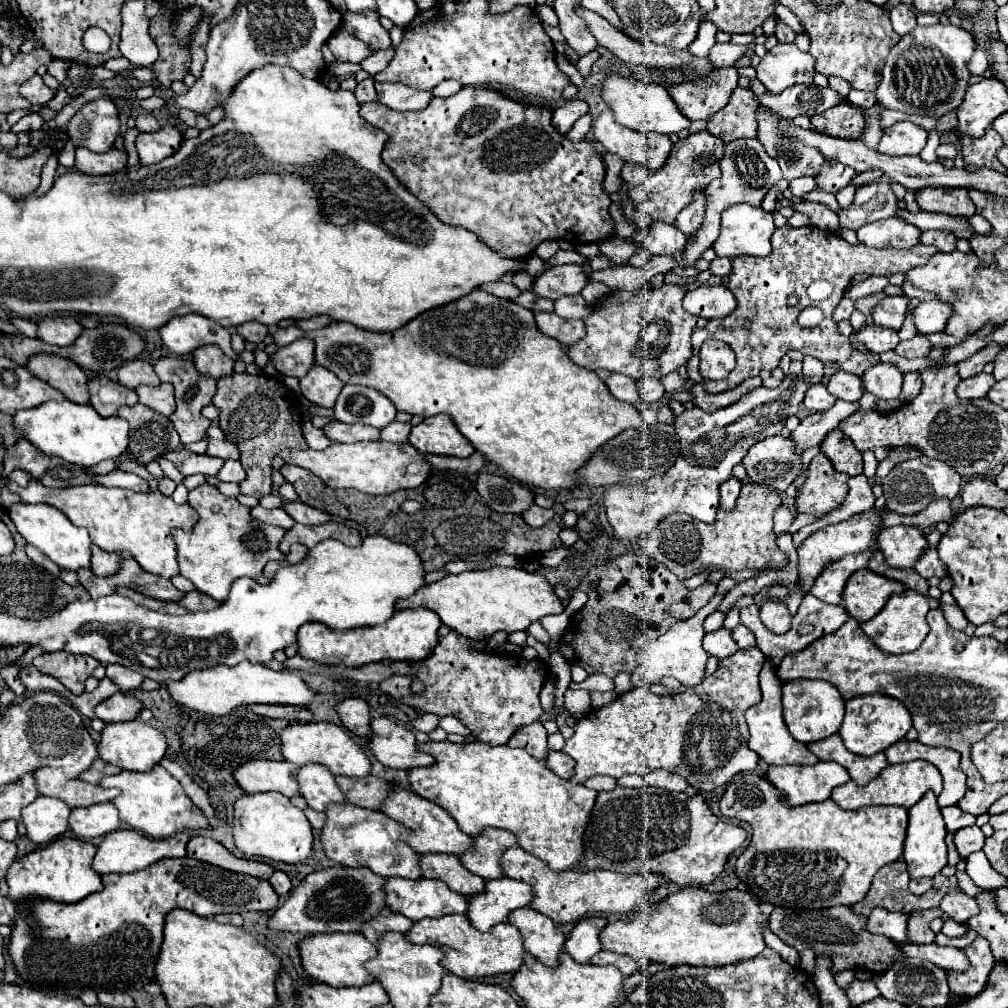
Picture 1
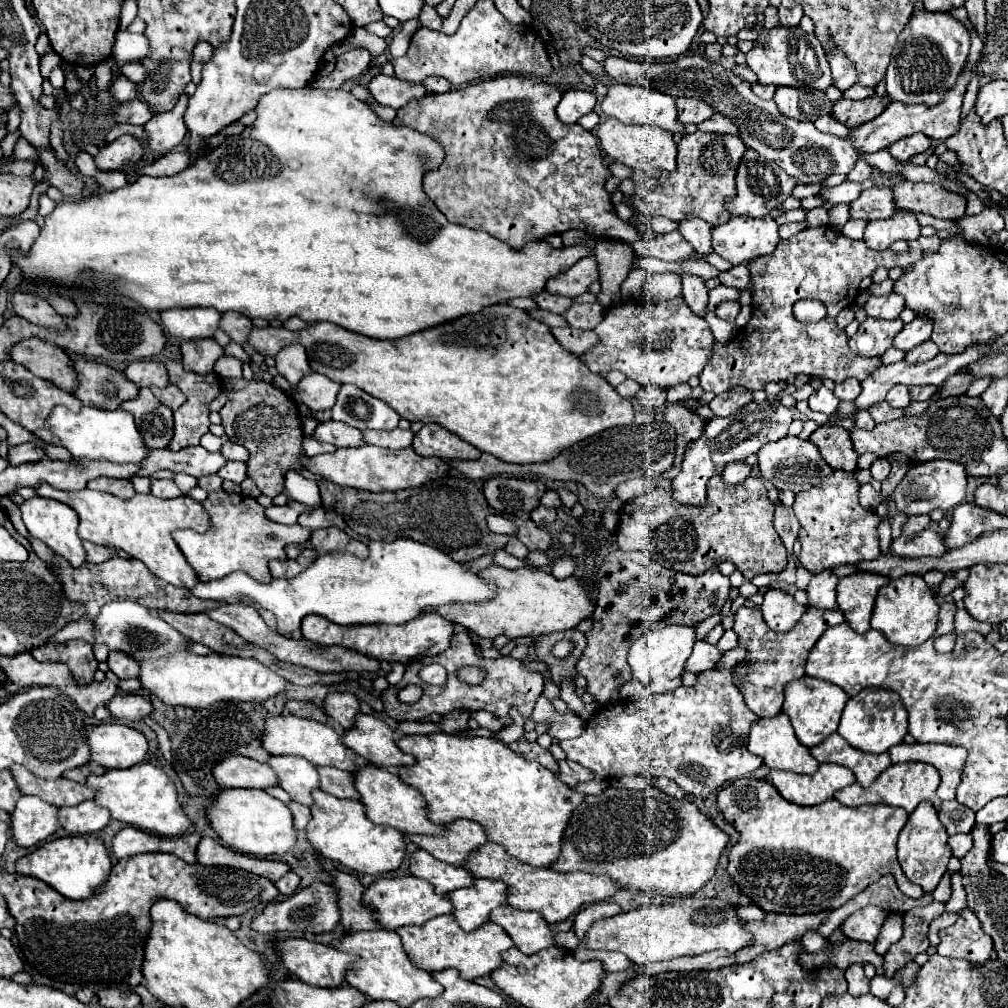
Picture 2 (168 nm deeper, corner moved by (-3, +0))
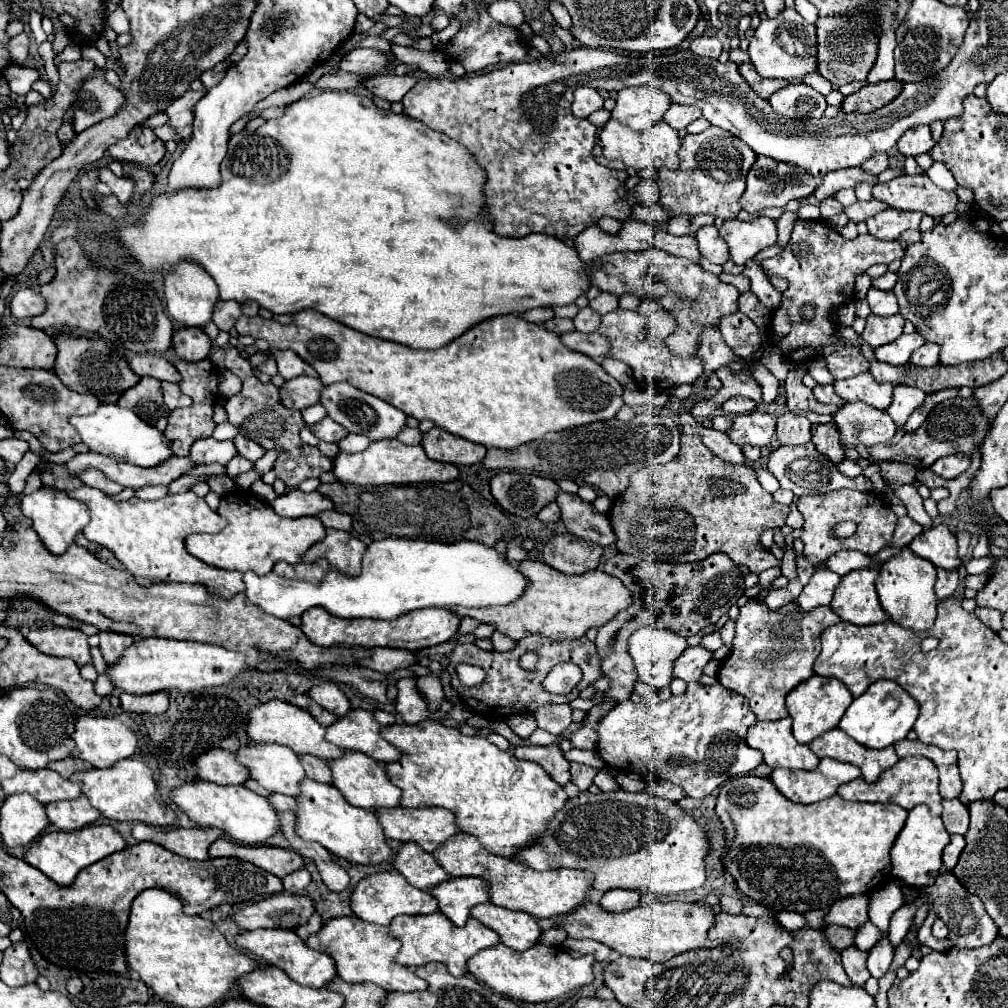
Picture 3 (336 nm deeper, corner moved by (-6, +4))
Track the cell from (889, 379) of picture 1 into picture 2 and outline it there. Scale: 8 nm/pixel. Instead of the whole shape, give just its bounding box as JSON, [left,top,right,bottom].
[887,384,909,408]

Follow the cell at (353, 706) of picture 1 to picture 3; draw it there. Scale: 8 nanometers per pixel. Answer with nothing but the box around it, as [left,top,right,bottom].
[308,682,350,716]

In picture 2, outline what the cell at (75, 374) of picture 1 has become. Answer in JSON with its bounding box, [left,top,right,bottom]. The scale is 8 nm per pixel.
[11,338,77,392]

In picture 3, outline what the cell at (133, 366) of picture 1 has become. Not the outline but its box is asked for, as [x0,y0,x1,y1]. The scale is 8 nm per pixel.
[130,354,182,382]

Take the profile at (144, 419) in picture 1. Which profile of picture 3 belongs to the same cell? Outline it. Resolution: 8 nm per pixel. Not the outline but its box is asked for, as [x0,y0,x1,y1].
[116,376,170,430]

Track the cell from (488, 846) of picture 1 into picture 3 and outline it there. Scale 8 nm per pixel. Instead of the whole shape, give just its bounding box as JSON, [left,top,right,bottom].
[376,808,458,852]

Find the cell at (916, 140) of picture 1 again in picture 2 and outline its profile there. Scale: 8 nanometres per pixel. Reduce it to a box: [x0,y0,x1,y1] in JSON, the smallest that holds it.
[889,134,931,162]

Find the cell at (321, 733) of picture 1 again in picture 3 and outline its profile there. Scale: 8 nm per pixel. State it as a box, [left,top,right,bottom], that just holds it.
[246,700,344,760]

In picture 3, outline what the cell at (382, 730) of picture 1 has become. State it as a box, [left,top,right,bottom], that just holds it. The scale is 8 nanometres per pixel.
[326,710,400,762]

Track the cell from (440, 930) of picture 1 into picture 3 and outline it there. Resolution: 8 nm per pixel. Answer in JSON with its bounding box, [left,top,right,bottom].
[388,912,500,976]

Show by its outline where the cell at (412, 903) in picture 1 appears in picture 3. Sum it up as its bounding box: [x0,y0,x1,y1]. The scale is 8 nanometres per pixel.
[350,872,438,926]

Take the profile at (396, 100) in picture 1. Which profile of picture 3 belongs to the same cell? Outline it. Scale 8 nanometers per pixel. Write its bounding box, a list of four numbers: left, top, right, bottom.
[362,74,418,102]

